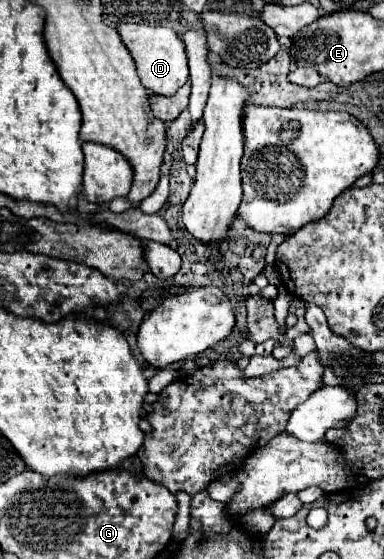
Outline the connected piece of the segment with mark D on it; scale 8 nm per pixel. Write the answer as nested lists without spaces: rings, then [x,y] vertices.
[[[121,23],[117,27],[123,43],[127,45],[131,57],[135,59],[141,83],[155,95],[173,95],[179,87],[189,81],[189,67],[187,67],[187,51],[185,43],[179,35],[161,25],[143,25],[143,23]]]

